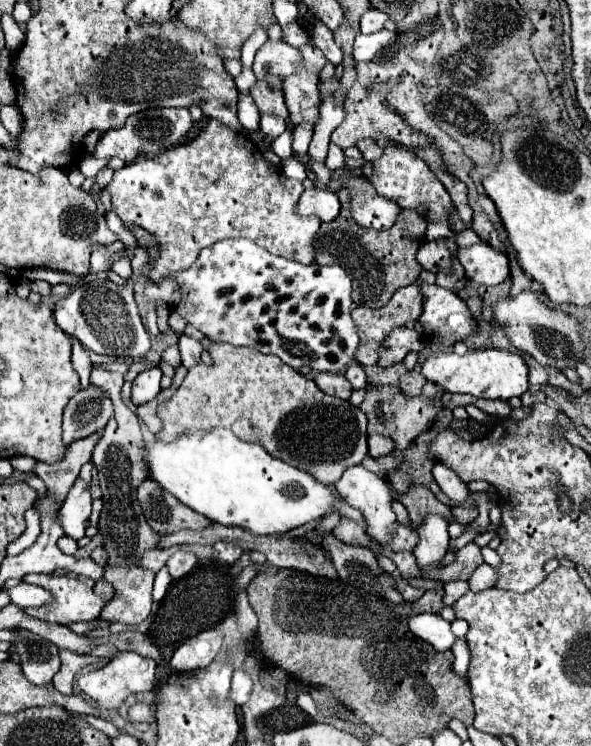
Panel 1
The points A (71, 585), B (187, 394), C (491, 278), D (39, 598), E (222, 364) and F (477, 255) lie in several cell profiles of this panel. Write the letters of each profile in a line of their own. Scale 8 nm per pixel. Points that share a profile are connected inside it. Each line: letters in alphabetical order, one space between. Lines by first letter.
A
B E
C F
D

